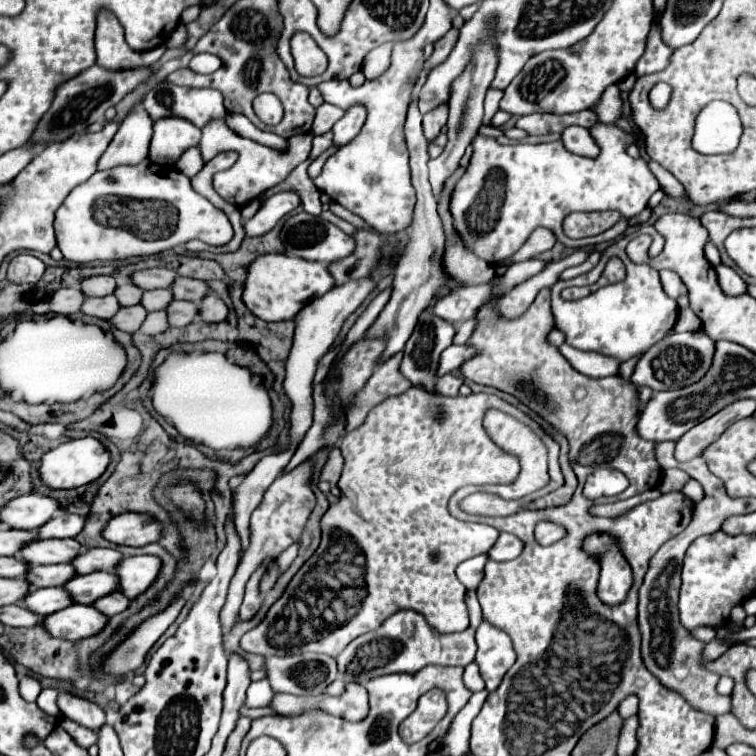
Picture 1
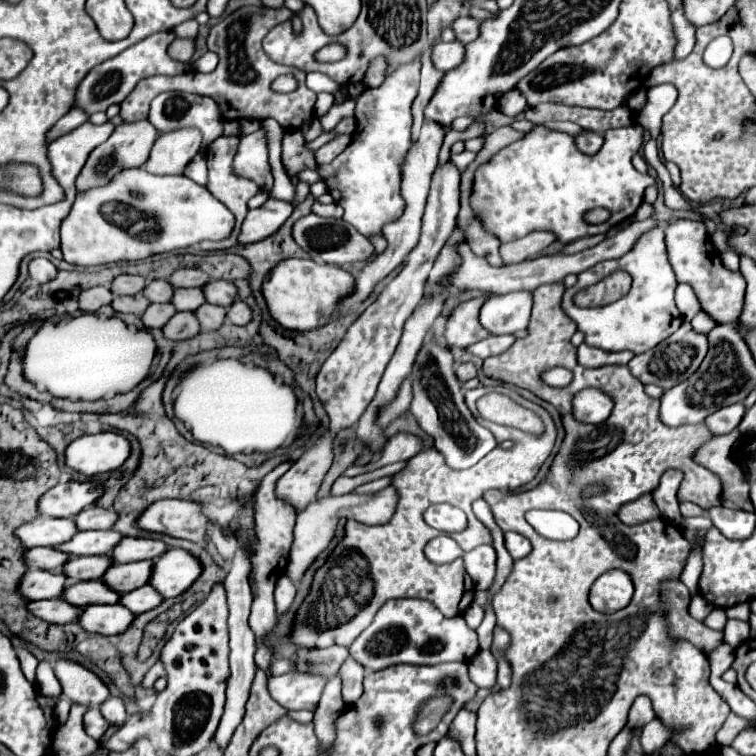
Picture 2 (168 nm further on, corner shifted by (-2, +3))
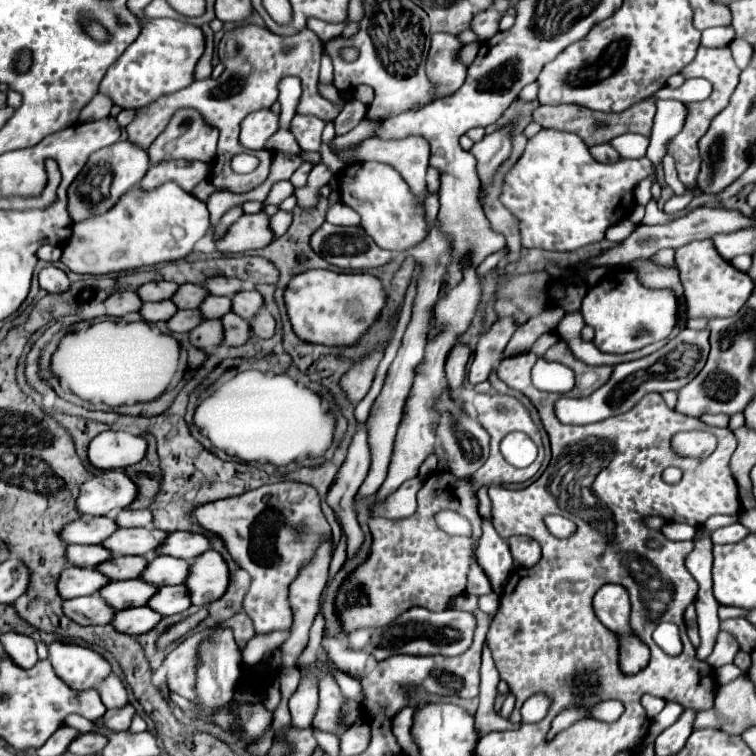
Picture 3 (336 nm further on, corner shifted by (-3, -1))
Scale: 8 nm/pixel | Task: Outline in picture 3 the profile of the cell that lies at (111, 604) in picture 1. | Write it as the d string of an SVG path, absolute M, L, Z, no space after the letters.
M174 585L174 587L160 587L158 595L154 595L154 599L150 599L150 603L146 603L146 607L148 605L154 607L154 611L158 611L158 615L166 617L166 615L186 611L192 603L190 603L186 587Z

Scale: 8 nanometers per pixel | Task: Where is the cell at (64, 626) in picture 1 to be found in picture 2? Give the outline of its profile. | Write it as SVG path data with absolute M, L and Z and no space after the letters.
M89 605L83 609L79 623L89 633L119 635L129 629L137 615L123 605Z

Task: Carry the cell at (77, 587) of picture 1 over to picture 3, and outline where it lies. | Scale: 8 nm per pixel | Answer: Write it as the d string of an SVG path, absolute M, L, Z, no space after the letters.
M156 557L146 565L146 571L140 579L146 579L146 583L154 583L156 587L162 585L180 585L184 583L188 575L190 563L176 557Z

